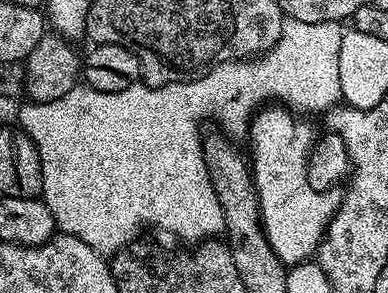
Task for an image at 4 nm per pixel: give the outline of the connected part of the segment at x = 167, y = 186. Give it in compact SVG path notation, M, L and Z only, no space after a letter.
M285 19L282 34L276 39L275 44L271 45L263 54L257 55L255 58L227 60L224 64L216 64L210 71L194 80L184 80L180 84L167 84L161 88L149 88L143 82L137 82L131 84L126 90L118 90L117 92L99 92L97 88L77 86L71 88L66 95L54 102L24 102L20 108L18 127L36 143L44 171L42 199L50 210L50 214L54 214L57 229L63 235L73 236L86 242L86 246L90 246L95 252L101 254L115 254L125 251L131 245L128 243L139 234L140 228L144 227L165 228L170 235L177 236L180 240L203 242L219 237L224 232L224 215L222 214L222 205L218 202L218 194L214 194L214 186L208 177L208 167L200 145L202 139L200 123L204 119L217 120L221 124L217 125L229 137L237 138L236 136L243 137L247 133L250 118L256 115L261 106L267 105L269 102L279 102L283 107L295 110L300 114L327 113L329 108L339 105L342 100L340 83L338 82L338 46L342 46L344 34L345 29L334 20L330 22L298 22L297 20Z

